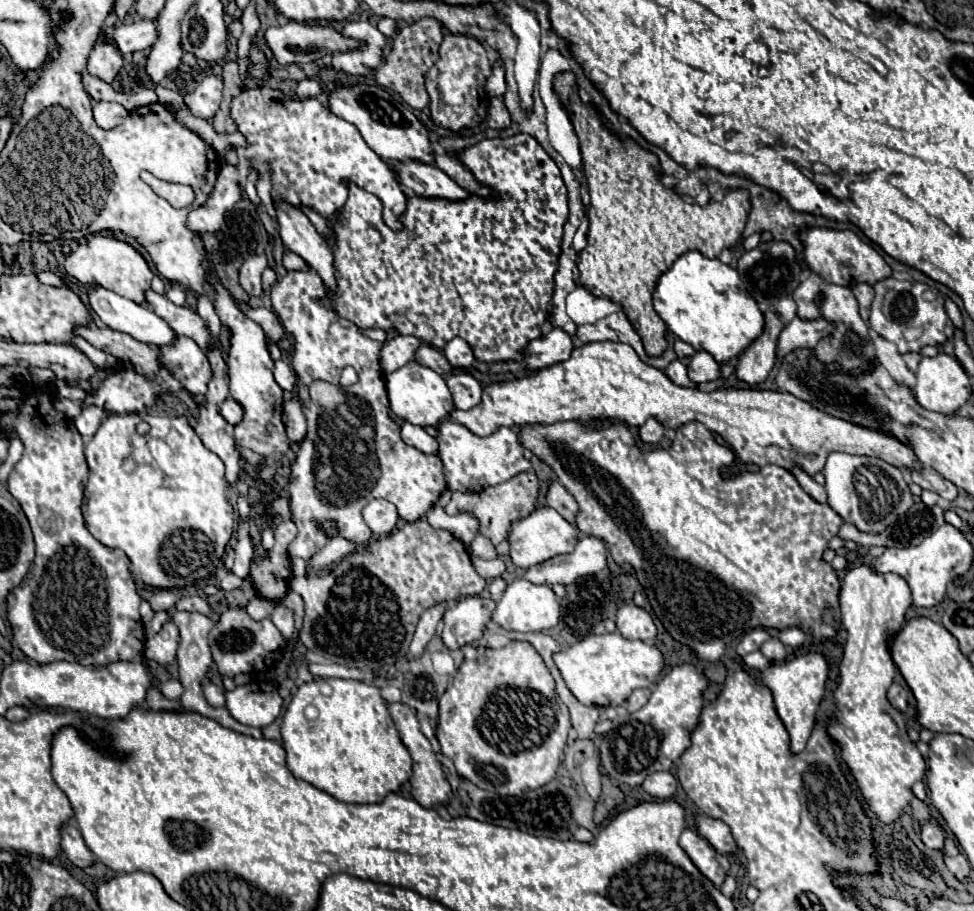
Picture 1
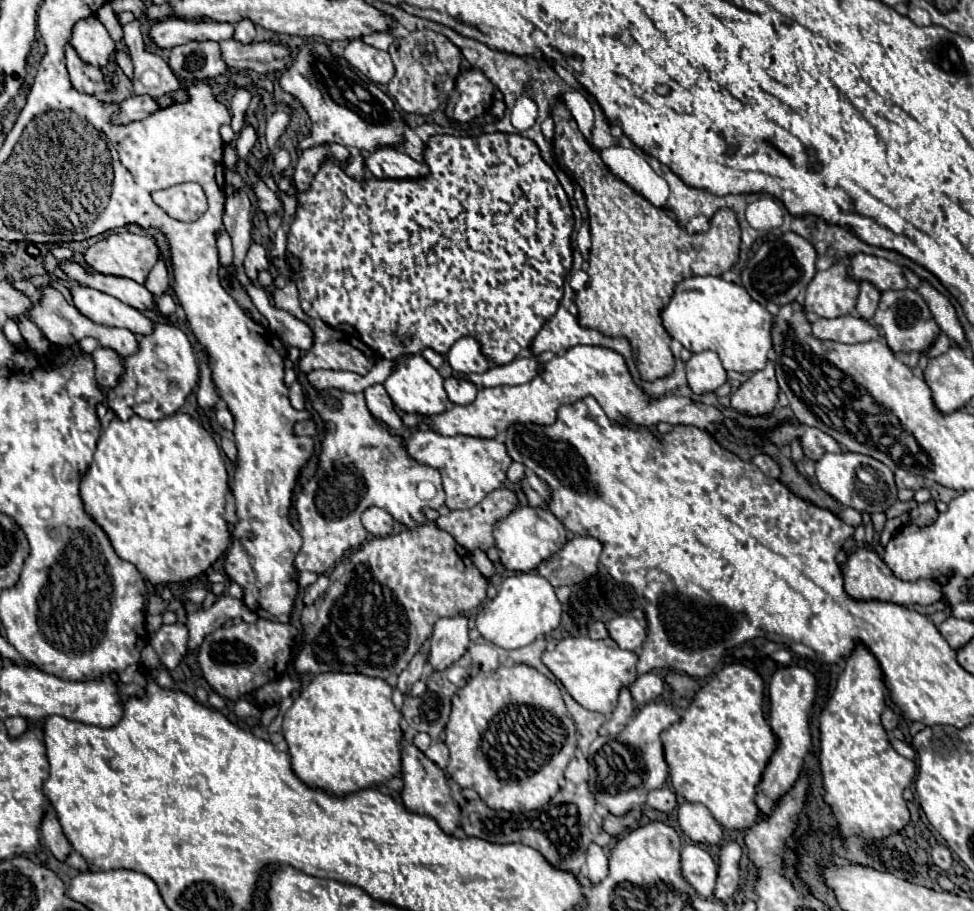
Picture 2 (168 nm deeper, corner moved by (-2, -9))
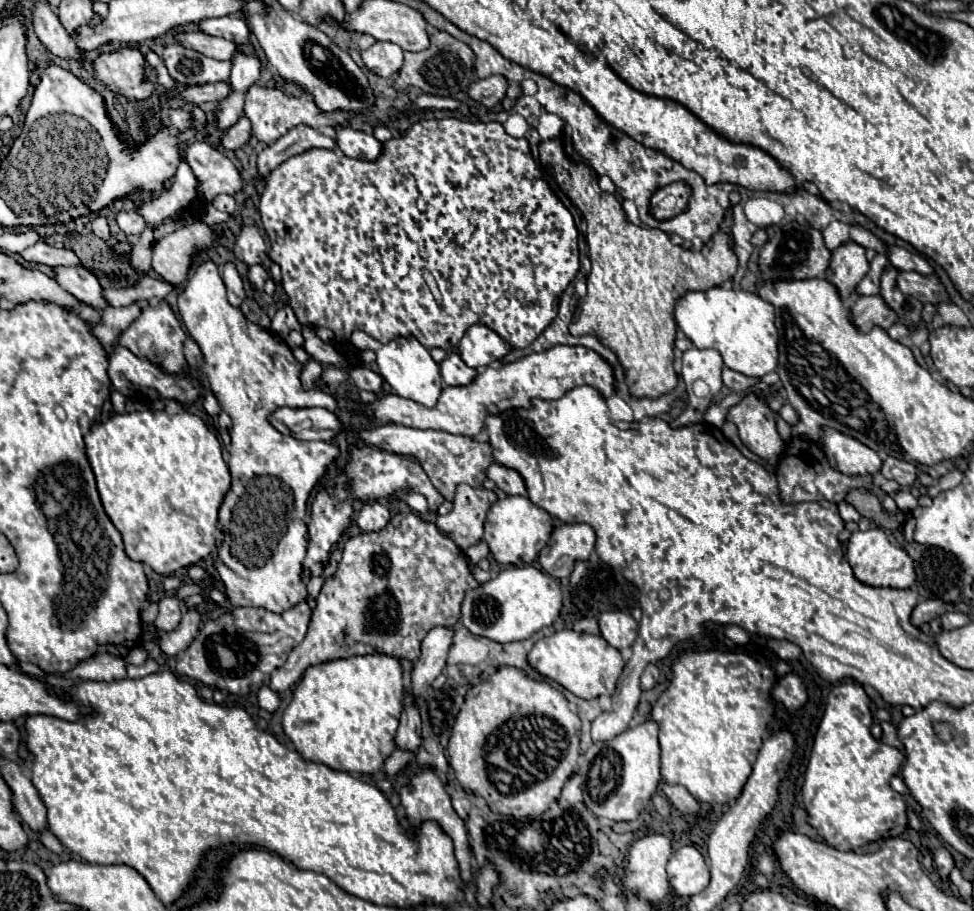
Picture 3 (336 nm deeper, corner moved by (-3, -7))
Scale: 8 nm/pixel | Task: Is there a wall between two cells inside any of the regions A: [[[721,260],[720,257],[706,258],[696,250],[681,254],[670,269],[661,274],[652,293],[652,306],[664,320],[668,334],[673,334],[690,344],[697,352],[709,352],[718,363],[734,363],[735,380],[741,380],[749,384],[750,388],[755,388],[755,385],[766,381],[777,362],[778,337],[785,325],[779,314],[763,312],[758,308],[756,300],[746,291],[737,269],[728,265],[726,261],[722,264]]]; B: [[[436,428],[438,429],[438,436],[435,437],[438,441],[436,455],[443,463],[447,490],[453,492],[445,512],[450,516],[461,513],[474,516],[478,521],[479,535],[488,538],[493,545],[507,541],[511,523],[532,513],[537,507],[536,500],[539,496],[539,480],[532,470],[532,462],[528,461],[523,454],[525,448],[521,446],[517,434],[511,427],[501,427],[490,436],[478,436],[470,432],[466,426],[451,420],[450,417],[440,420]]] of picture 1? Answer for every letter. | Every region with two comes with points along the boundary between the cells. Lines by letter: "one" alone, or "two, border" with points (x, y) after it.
A: two, border (763, 312), (764, 324), (761, 333), (735, 362)
B: two, border (531, 470), (521, 471), (480, 491), (453, 492)

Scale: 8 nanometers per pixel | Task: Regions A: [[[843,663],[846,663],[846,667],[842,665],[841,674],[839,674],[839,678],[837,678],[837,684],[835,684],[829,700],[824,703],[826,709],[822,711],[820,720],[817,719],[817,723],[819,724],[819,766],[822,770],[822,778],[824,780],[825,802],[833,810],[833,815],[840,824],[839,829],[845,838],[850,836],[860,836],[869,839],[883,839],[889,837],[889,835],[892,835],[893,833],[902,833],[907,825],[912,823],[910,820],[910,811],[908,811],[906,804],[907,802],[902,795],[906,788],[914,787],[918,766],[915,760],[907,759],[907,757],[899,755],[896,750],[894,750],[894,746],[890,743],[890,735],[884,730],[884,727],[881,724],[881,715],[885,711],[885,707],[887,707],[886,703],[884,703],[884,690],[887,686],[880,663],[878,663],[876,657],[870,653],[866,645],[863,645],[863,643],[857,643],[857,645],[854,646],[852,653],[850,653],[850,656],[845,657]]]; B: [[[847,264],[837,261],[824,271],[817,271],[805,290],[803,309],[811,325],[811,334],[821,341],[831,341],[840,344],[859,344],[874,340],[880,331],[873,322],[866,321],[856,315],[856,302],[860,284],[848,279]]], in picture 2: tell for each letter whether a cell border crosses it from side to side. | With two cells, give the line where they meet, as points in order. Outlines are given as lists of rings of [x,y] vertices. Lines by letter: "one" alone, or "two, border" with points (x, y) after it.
A: one
B: two, border (807, 314), (814, 313), (817, 316), (826, 318), (834, 318), (850, 313), (855, 315)

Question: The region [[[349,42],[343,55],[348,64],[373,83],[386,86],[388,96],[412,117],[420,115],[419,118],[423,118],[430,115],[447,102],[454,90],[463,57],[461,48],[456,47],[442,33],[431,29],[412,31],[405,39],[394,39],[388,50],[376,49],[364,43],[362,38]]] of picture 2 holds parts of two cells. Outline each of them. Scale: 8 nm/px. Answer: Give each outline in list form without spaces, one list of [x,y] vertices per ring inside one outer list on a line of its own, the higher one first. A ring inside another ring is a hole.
[[[431,29],[412,31],[405,39],[394,39],[388,49],[395,65],[394,77],[385,85],[388,96],[412,117],[420,115],[419,118],[423,118],[430,115],[447,102],[454,90],[463,59],[460,50],[448,37]]]
[[[362,38],[352,39],[349,42],[343,55],[348,64],[377,85],[388,84],[395,72],[395,65],[388,50],[376,49],[364,43]]]

